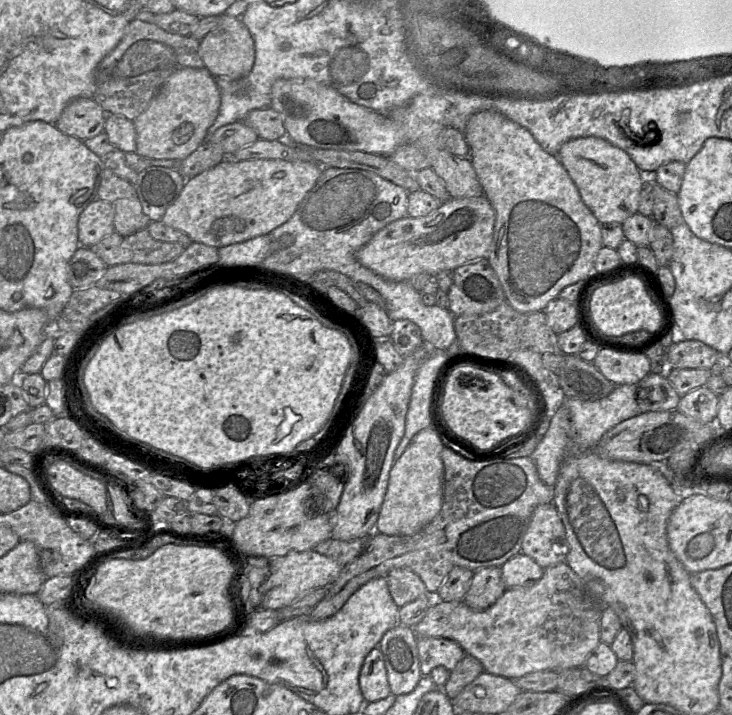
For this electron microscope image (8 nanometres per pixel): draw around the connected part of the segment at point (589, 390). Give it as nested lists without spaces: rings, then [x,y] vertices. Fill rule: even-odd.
[[[577,354],[564,355],[564,367],[559,372],[558,384],[566,398],[585,401],[600,400],[618,386],[608,380],[593,362],[586,362]]]

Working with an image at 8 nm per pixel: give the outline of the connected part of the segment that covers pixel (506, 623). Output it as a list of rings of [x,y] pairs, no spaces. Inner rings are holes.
[[[561,562],[545,568],[542,578],[531,587],[524,588],[507,588],[502,596],[488,609],[476,611],[470,608],[463,600],[461,601],[435,601],[427,611],[424,618],[417,623],[413,629],[417,637],[435,637],[453,640],[459,644],[466,655],[470,655],[479,660],[483,666],[484,672],[502,676],[515,681],[527,674],[539,671],[564,671],[571,668],[585,665],[588,656],[600,643],[600,621],[604,606],[598,599],[590,596],[584,581],[571,569],[566,562]]]

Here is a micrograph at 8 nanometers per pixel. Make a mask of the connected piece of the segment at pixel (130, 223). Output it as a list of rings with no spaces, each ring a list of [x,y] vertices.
[[[136,195],[118,199],[113,203],[114,231],[123,237],[146,229],[151,222],[143,212],[141,203]]]

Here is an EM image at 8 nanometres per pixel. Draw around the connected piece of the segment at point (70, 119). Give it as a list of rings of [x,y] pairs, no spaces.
[[[76,98],[64,108],[54,124],[62,133],[82,141],[104,131],[106,112],[93,98]]]

